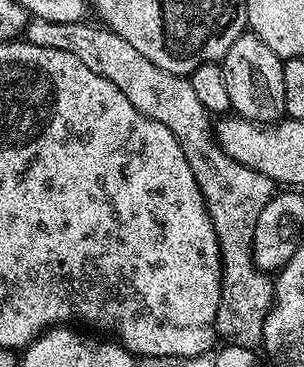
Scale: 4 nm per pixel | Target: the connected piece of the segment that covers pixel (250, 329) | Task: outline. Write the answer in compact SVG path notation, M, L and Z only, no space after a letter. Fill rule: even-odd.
M33 18L26 26L23 36L28 43L35 46L58 48L67 50L67 54L75 54L79 62L83 62L83 66L115 82L115 86L119 86L119 90L127 94L127 102L131 102L135 110L139 110L147 118L155 118L155 122L163 122L163 126L167 126L167 130L175 134L187 158L187 166L191 166L191 174L195 174L195 182L199 182L199 190L203 194L209 217L215 226L215 234L221 251L221 297L216 318L218 337L230 345L256 349L262 343L264 320L273 308L274 281L253 262L253 235L255 234L255 222L259 222L259 213L275 195L275 182L267 178L267 174L253 170L251 166L240 164L217 145L215 128L211 123L211 113L205 109L203 102L199 102L199 97L195 95L195 89L191 87L188 76L176 76L167 70L159 70L159 66L155 66L155 62L147 62L147 58L143 58L143 54L139 54L139 50L135 50L135 46L131 46L127 38L119 38L119 34L115 34L110 28L100 23L89 23L85 20L51 22Z

